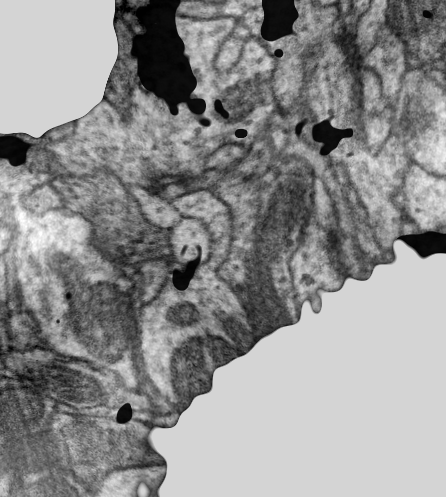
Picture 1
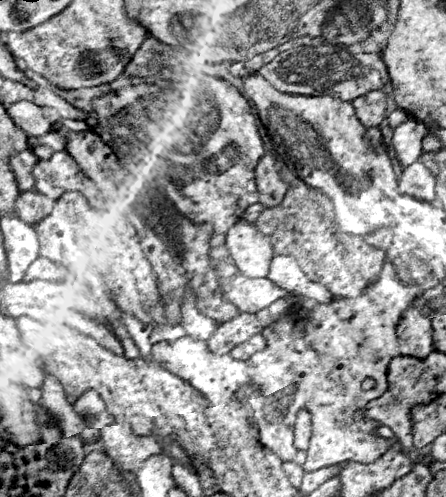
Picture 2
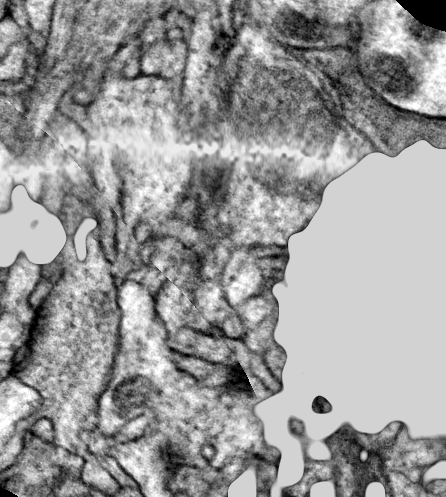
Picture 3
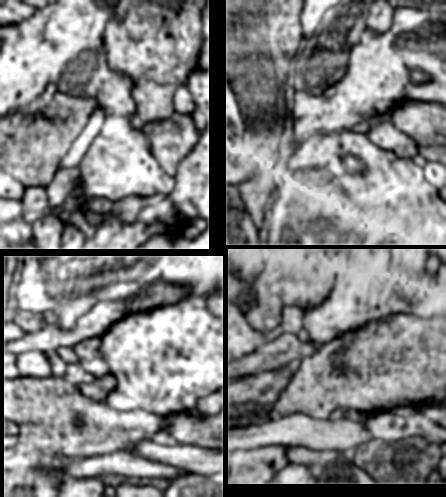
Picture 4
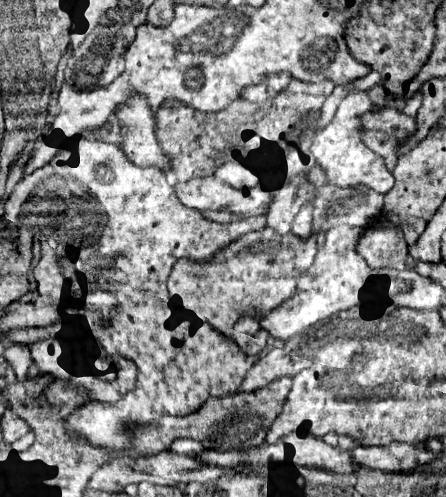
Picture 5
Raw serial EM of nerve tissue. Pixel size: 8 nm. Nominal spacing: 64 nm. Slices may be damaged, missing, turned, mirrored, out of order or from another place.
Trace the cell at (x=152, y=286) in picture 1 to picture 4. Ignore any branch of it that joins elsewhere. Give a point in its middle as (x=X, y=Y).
(x=385, y=135)

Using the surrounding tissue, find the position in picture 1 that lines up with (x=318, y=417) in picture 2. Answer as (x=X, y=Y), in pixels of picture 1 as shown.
(x=206, y=67)

